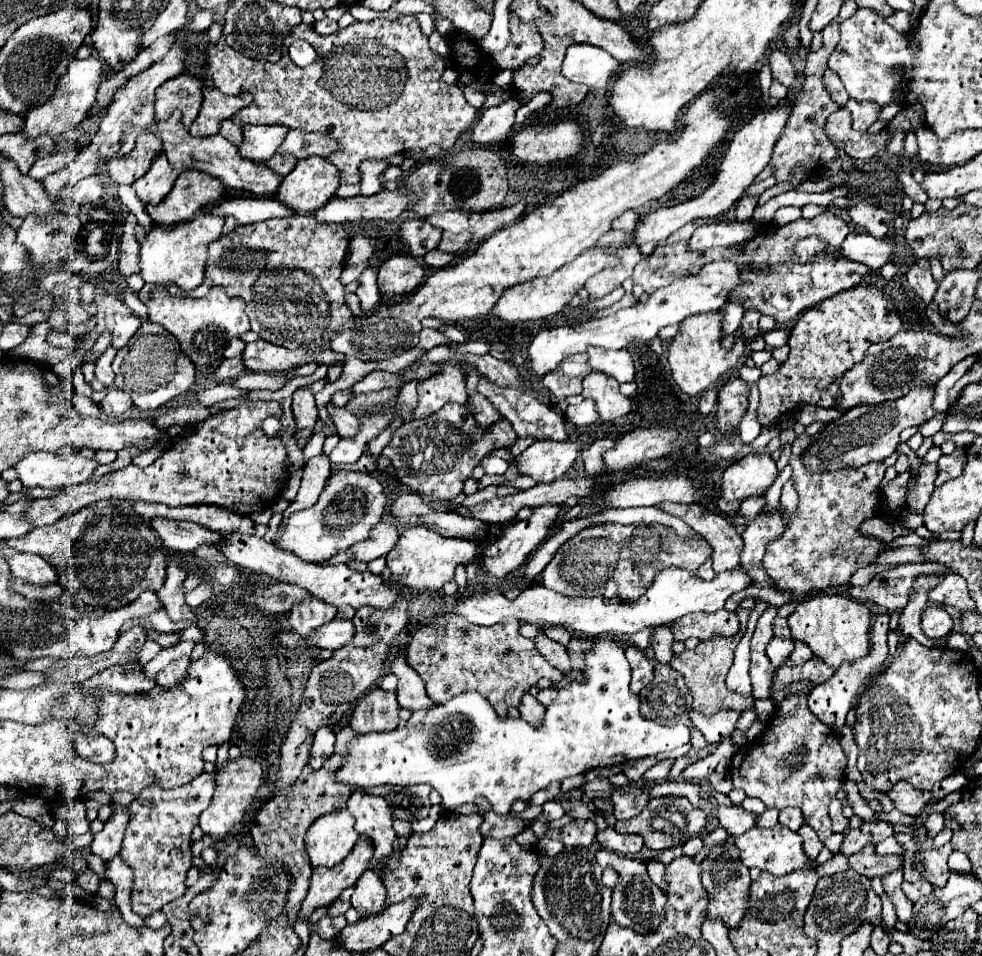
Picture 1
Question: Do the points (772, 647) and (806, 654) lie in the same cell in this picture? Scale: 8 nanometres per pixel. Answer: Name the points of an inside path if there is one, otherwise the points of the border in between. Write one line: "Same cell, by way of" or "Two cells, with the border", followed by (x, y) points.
Two cells, with the border (781, 666), (782, 663), (787, 658), (789, 658), (789, 656), (793, 653), (793, 650), (795, 649), (795, 641)

